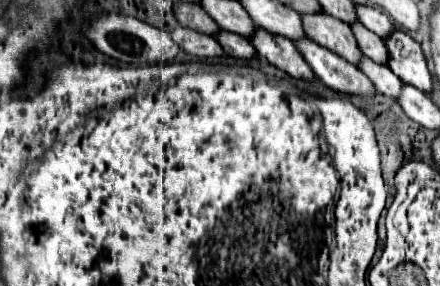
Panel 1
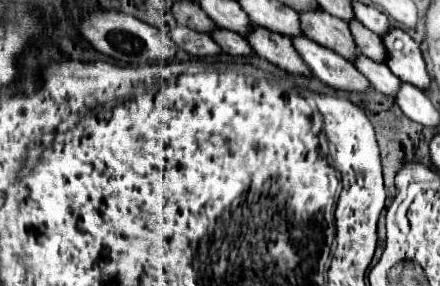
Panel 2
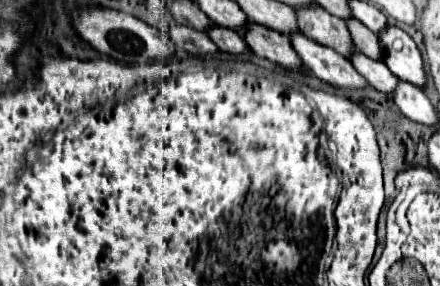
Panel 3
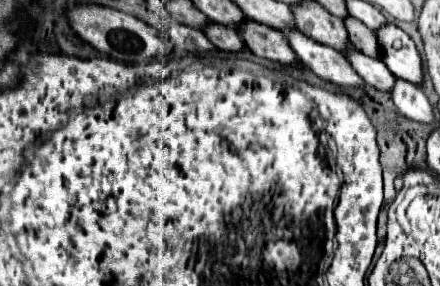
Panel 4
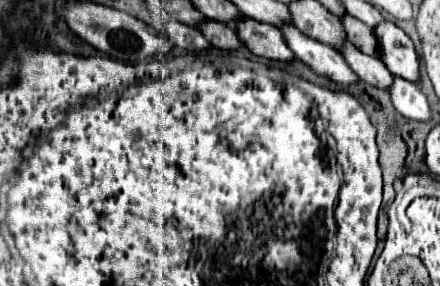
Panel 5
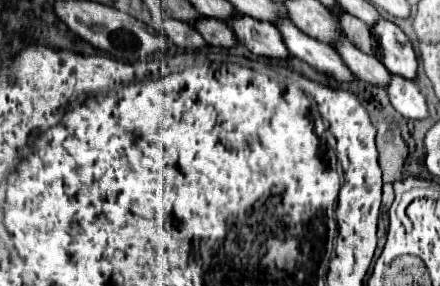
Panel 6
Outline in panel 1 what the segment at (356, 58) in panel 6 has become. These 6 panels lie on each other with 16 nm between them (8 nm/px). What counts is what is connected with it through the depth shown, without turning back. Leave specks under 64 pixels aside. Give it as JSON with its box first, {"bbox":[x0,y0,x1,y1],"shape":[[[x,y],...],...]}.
{"bbox":[360,58,404,100],"shape":[[[362,58],[360,70],[374,82],[374,86],[376,86],[376,90],[380,94],[386,94],[386,96],[390,96],[394,100],[400,98],[400,88],[404,86],[404,82],[398,76],[394,76],[394,72],[388,66],[376,64],[376,62],[368,60],[368,58]]]}

